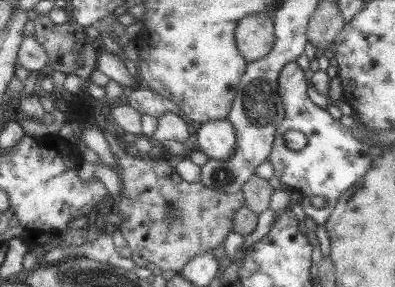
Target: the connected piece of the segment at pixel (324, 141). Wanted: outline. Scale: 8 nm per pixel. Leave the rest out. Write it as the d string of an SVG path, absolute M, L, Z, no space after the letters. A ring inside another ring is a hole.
M296 62L286 63L280 72L277 82L284 105L285 119L276 130L272 153L268 159L274 166L274 176L280 179L282 184L293 188L293 191L299 191L305 198L301 206L306 211L306 216L312 217L322 226L327 222L342 195L350 190L358 179L365 177L373 165L372 159L375 159L375 156L372 155L368 144L354 137L351 128L308 98L306 93L308 85L304 72ZM290 129L296 129L308 137L308 145L304 149L294 151L286 147L286 143L282 141L282 134ZM313 197L326 198L328 205L323 209L316 209L311 205Z

